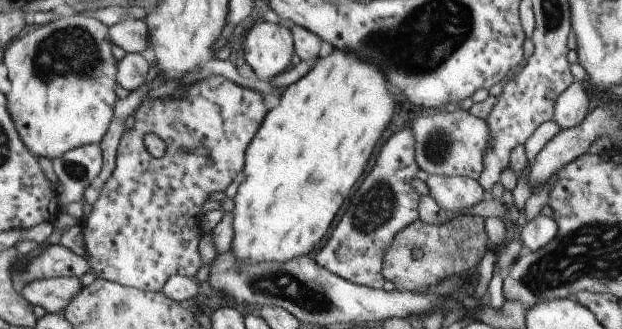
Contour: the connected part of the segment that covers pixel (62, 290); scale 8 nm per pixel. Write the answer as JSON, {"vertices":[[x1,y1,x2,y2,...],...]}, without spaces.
{"vertices":[[79,277,37,279,21,286,21,295,47,312,62,312,71,299,85,289]]}

